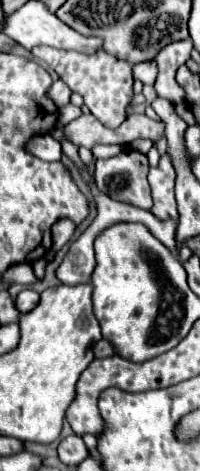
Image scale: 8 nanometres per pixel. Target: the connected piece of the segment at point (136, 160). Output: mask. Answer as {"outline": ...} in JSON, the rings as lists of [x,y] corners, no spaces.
{"outline":[[[126,150],[114,158],[96,160],[94,180],[98,190],[112,200],[150,210],[152,196],[146,180],[148,168],[148,158],[142,152]]]}

